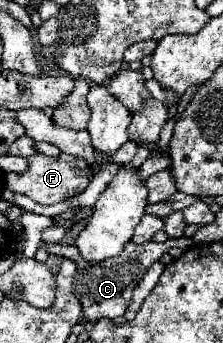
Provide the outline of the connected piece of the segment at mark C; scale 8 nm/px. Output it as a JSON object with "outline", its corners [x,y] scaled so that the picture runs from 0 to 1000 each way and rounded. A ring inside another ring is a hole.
{"outline":[[[812,688],[812,694],[758,694],[731,711],[704,706],[659,706],[659,711],[596,711],[570,706],[561,729],[543,735],[543,746],[462,758],[462,764],[381,764],[336,717],[300,717],[300,711],[220,711],[220,706],[184,706],[175,723],[202,723],[220,741],[265,741],[265,746],[300,746],[318,758],[345,764],[345,799],[327,816],[327,857],[345,857],[345,869],[372,886],[372,921],[390,939],[435,939],[453,927],[543,927],[570,910],[570,892],[587,886],[587,857],[605,845],[605,834],[632,822],[632,810],[650,805],[650,793],[668,787],[668,776],[686,764],[704,764],[767,717],[812,717],[812,729],[839,729],[848,717],[865,717],[865,694]]]}

